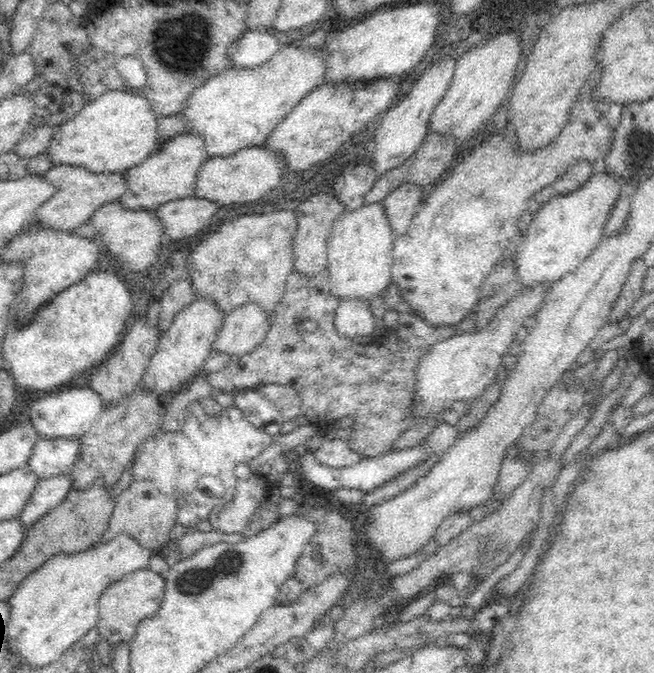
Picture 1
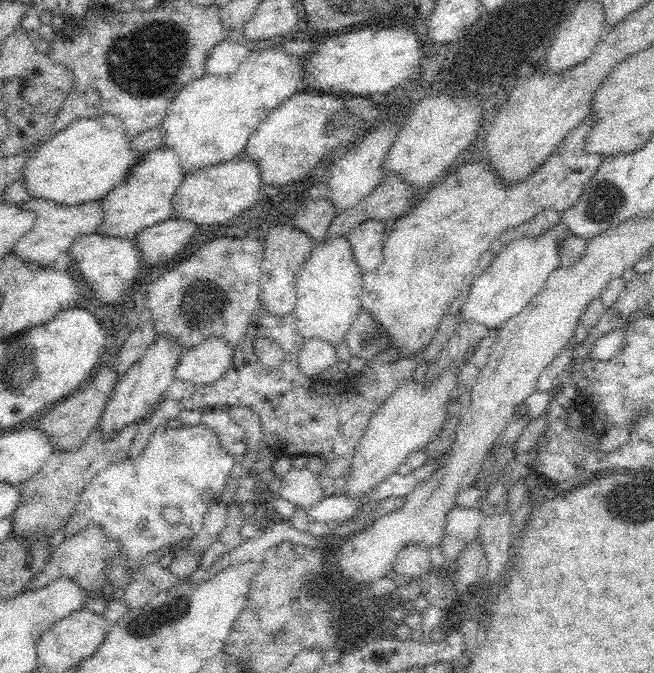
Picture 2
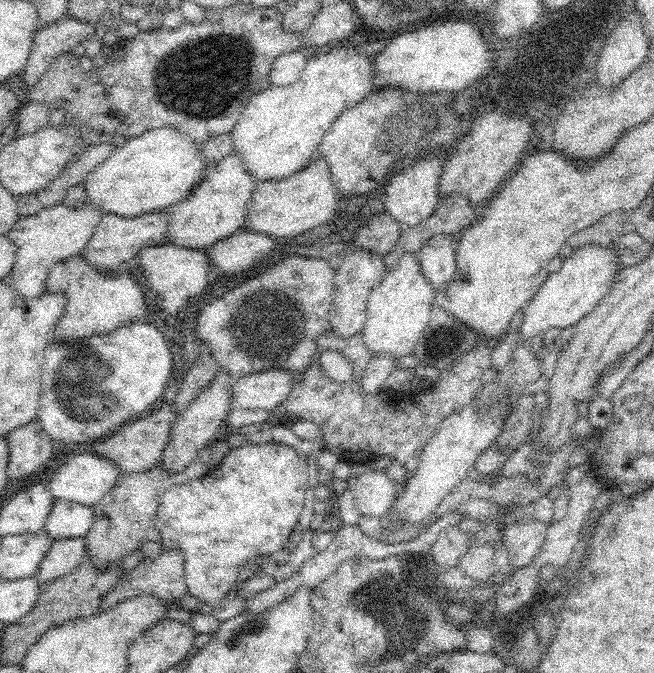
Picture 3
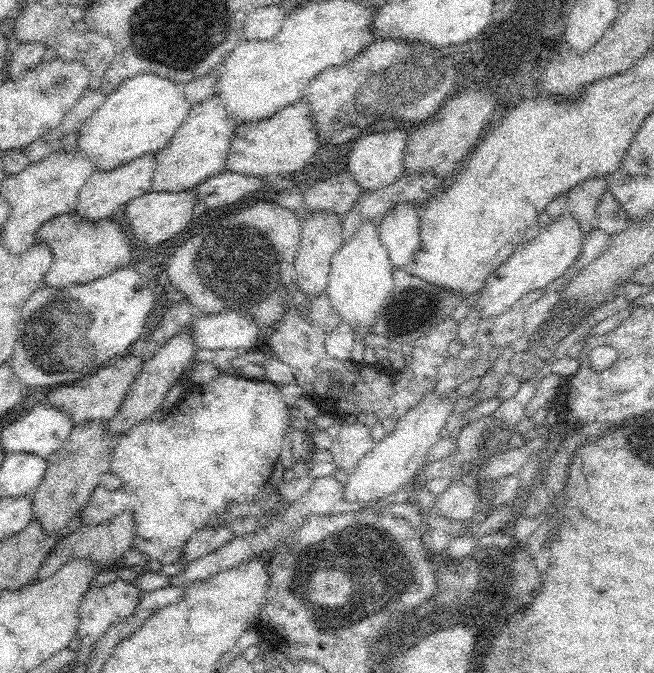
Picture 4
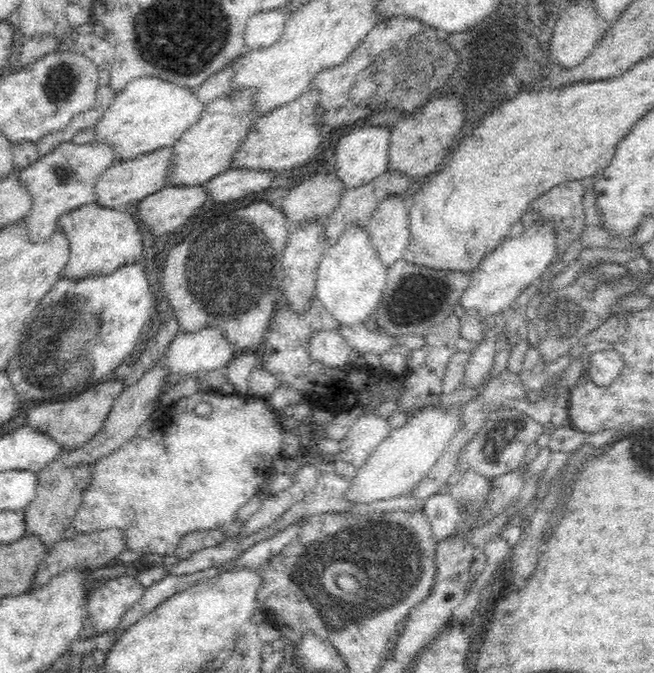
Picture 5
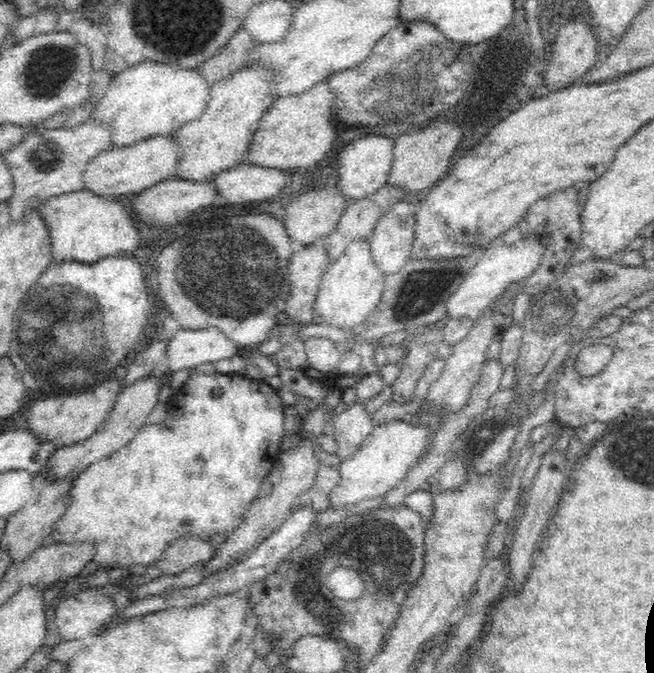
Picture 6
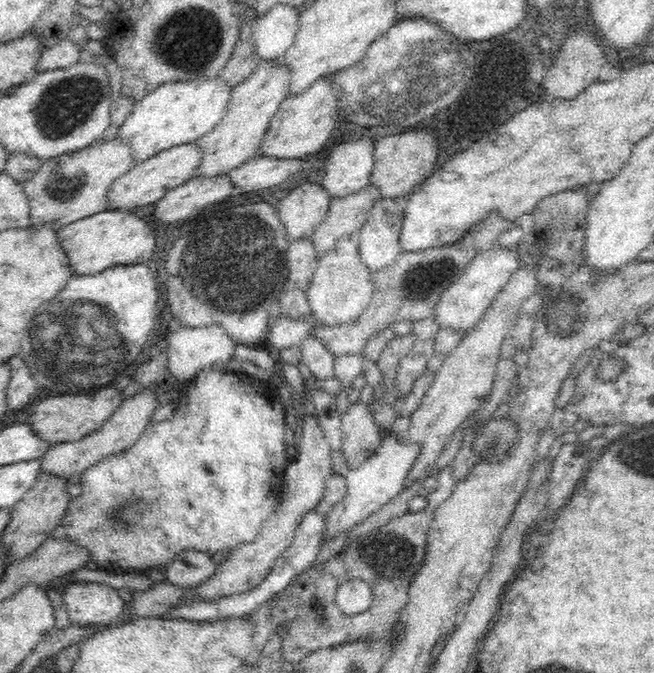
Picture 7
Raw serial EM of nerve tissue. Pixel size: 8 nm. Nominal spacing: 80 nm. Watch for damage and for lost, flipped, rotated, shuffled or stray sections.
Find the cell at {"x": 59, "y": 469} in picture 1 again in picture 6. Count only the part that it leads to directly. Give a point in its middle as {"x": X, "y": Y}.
{"x": 1, "y": 495}

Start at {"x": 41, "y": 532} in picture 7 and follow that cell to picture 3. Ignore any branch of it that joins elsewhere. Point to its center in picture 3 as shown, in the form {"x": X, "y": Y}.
{"x": 123, "y": 517}

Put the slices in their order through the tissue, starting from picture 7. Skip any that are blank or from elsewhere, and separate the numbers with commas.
7, 6, 5, 4, 3, 2, 1

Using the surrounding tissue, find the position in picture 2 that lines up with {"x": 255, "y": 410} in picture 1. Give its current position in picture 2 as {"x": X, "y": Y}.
{"x": 224, "y": 431}

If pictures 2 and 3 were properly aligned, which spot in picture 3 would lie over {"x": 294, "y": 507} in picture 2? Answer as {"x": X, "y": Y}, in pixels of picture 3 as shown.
{"x": 363, "y": 517}

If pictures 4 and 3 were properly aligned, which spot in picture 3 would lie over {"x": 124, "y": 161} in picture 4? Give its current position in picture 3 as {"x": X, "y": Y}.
{"x": 145, "y": 207}

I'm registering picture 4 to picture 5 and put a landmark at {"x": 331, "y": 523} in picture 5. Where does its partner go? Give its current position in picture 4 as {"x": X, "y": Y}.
{"x": 323, "y": 527}

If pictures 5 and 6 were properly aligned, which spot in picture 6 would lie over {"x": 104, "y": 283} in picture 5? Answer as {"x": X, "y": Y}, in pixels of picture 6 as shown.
{"x": 90, "y": 276}

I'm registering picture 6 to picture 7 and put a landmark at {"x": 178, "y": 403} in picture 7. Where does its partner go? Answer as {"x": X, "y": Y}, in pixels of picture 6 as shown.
{"x": 169, "y": 402}

